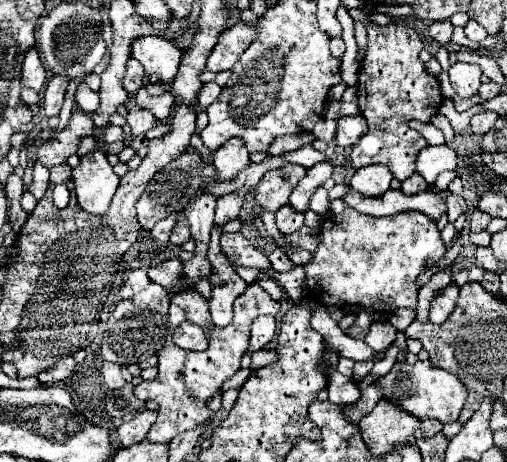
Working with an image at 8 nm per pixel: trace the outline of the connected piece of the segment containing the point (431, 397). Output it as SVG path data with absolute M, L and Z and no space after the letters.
M406 360L396 362L392 370L386 376L380 376L372 384L374 388L380 390L382 398L400 406L402 410L410 412L418 420L440 420L442 424L446 422L456 422L458 414L466 402L466 386L450 372L436 368L430 360L416 360L414 364L408 364Z

